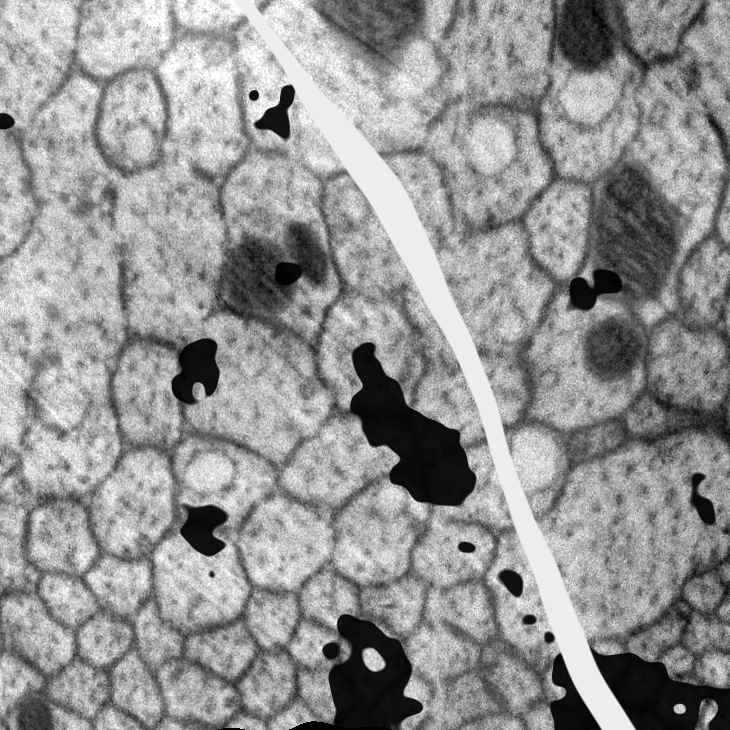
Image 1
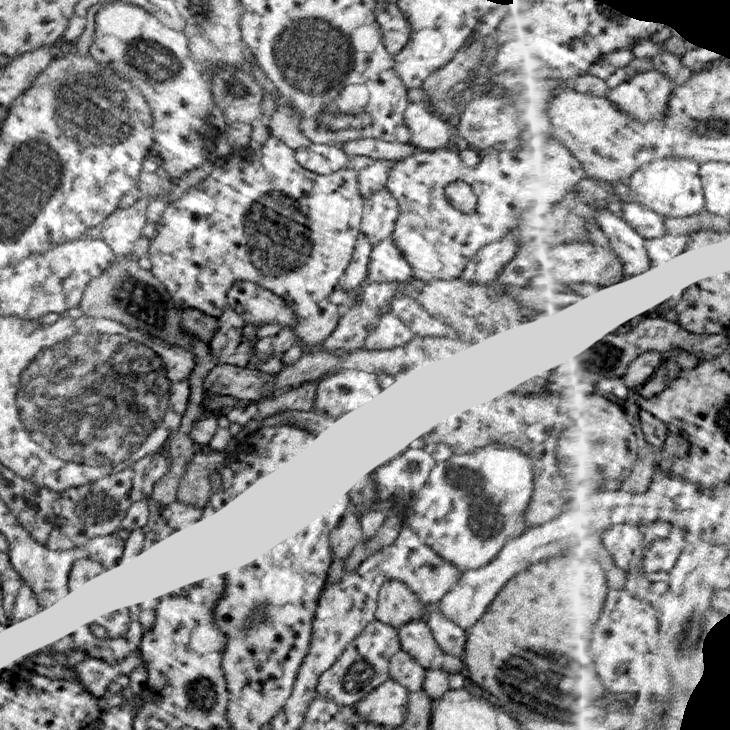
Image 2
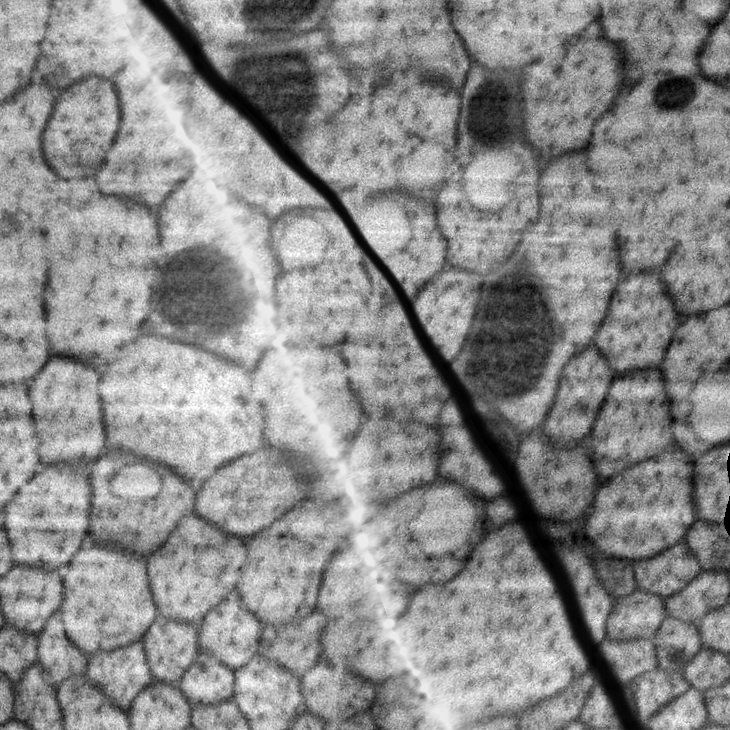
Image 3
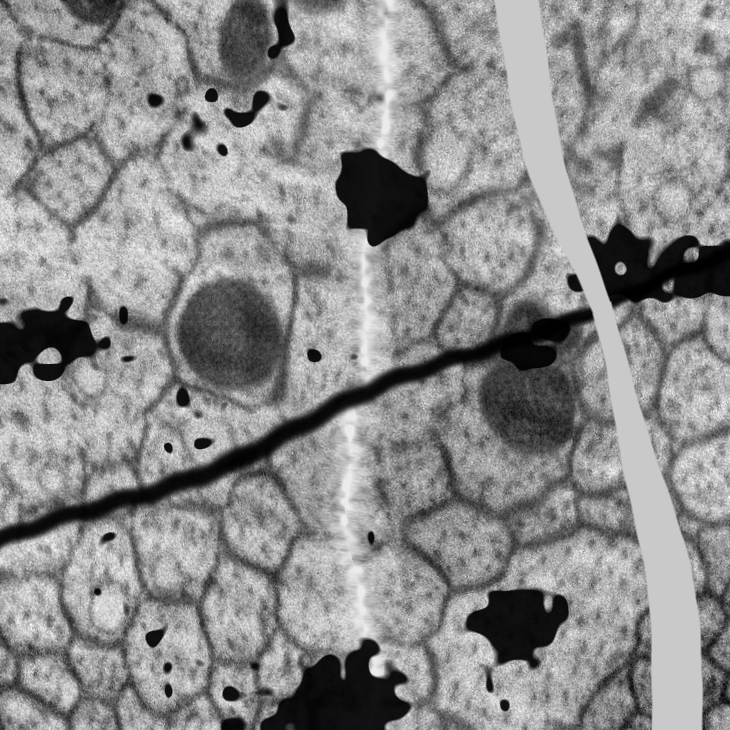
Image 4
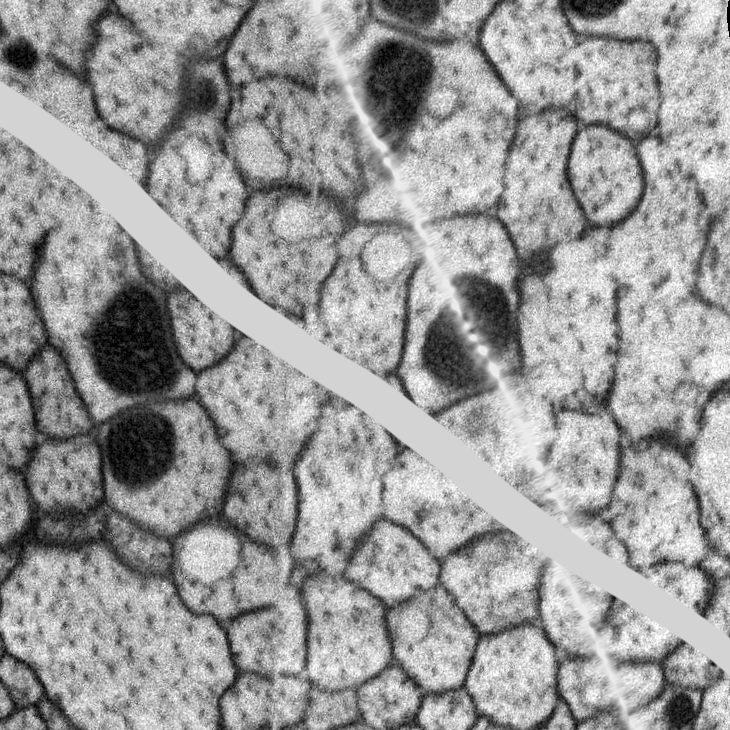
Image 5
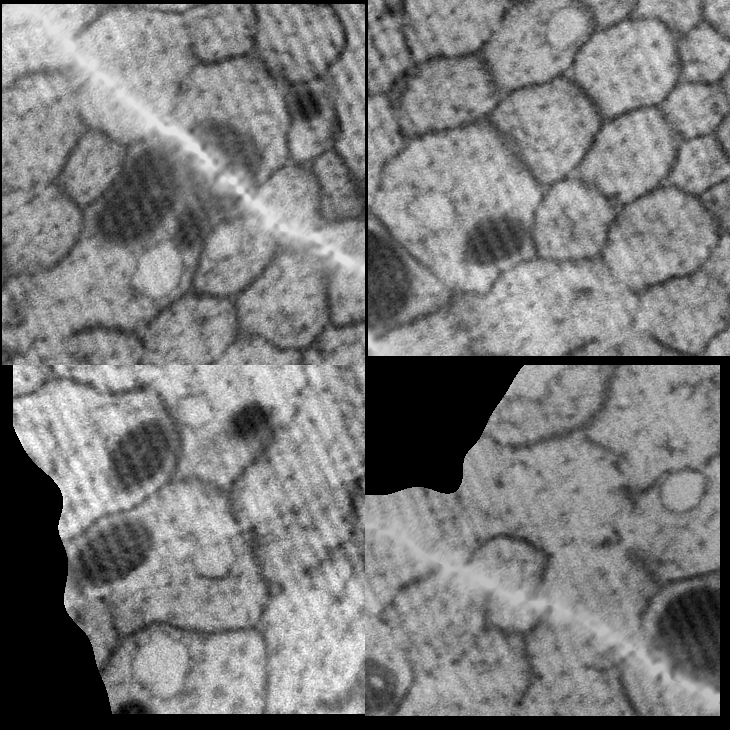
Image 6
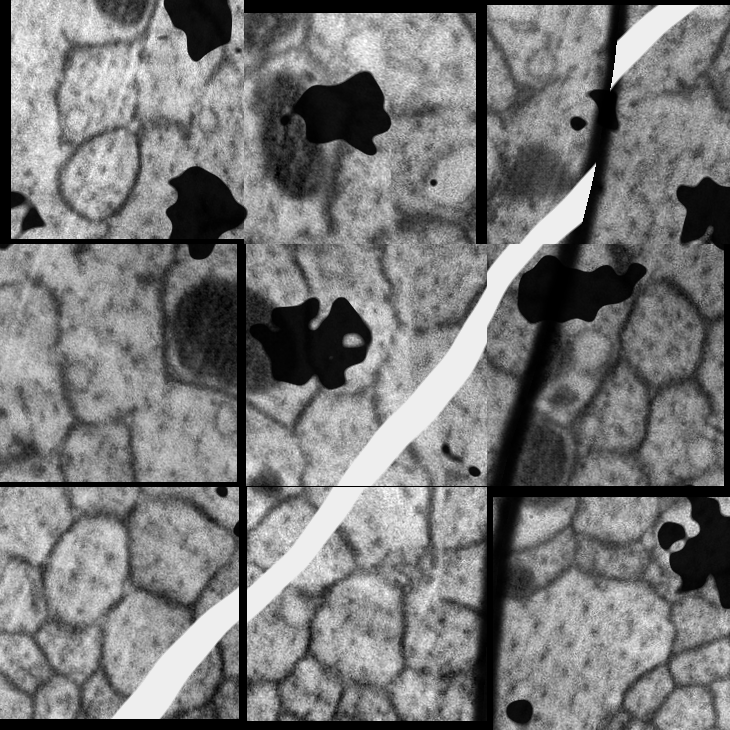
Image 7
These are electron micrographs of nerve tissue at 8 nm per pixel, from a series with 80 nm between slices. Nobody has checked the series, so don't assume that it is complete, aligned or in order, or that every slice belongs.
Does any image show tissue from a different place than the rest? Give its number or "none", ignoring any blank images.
2

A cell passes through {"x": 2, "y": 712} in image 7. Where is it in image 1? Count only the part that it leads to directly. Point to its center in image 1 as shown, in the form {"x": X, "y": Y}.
{"x": 25, "y": 628}

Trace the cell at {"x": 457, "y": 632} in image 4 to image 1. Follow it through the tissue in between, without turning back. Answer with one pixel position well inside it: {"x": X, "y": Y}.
{"x": 632, "y": 526}

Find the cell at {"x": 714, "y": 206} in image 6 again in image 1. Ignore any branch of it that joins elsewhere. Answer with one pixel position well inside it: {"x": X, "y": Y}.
{"x": 399, "y": 605}

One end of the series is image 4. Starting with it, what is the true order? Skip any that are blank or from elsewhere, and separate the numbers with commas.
4, 6, 7, 5, 3, 1

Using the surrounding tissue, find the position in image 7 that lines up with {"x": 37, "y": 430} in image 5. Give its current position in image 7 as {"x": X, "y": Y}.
{"x": 642, "y": 438}

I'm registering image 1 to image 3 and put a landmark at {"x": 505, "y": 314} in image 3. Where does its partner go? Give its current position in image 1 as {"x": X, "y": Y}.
{"x": 615, "y": 225}

